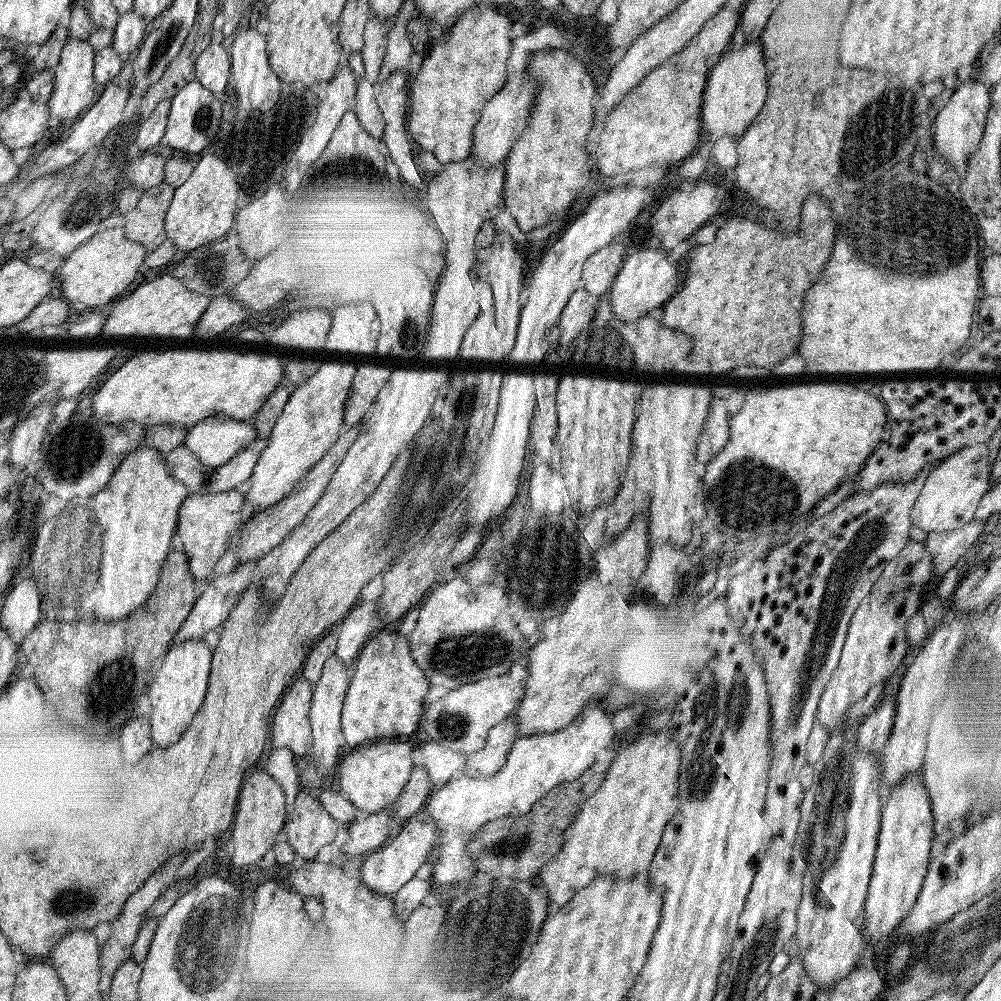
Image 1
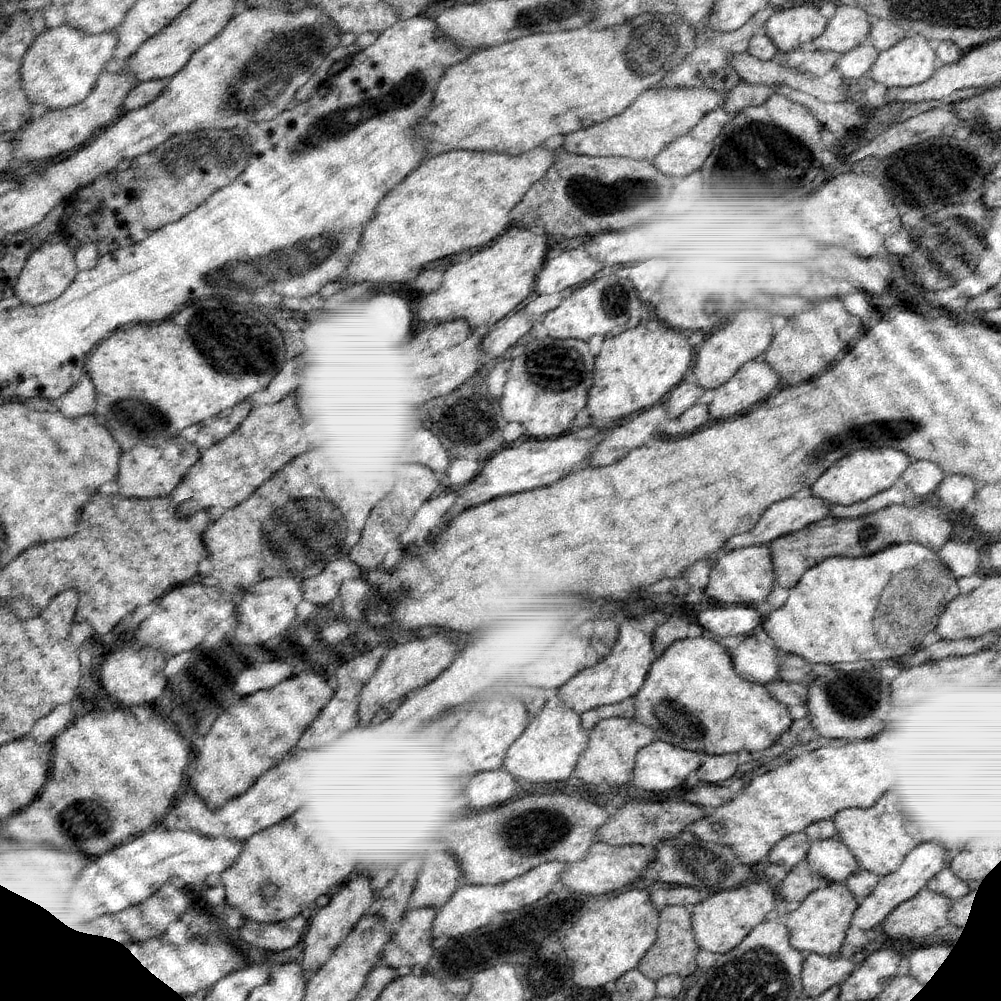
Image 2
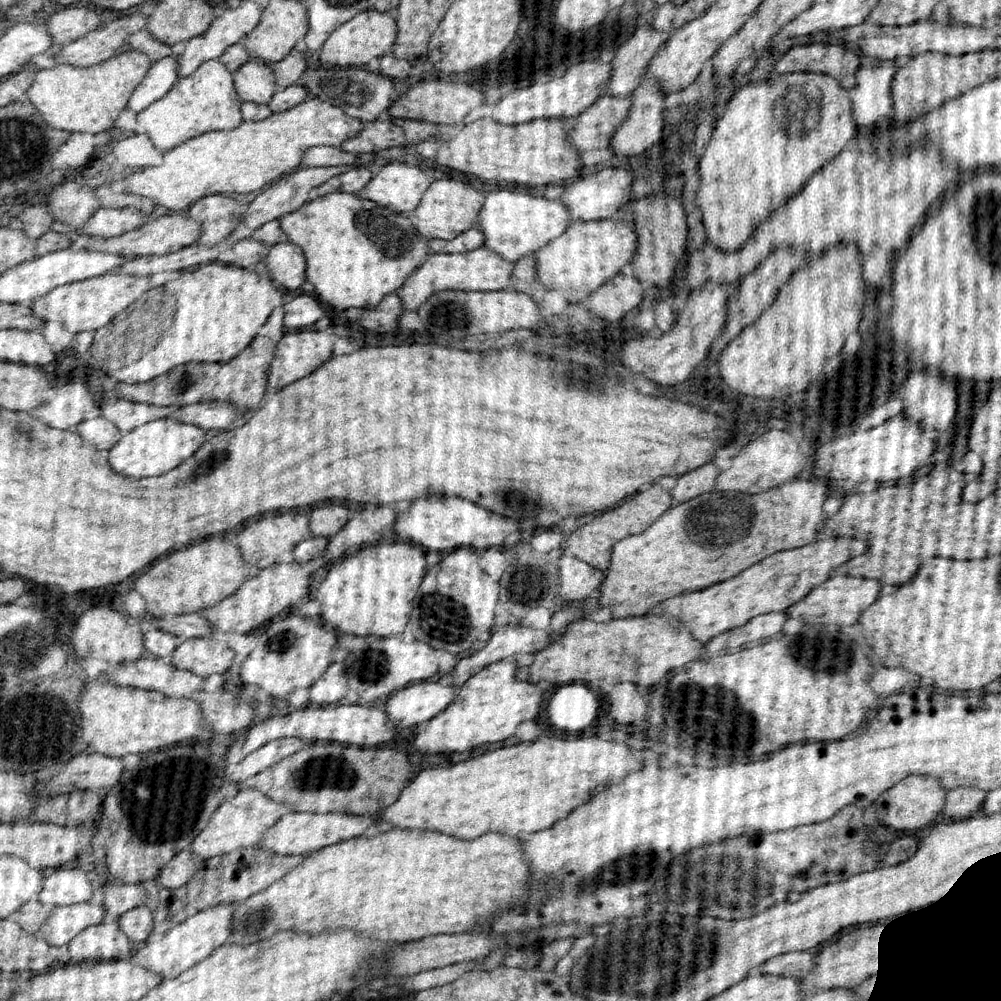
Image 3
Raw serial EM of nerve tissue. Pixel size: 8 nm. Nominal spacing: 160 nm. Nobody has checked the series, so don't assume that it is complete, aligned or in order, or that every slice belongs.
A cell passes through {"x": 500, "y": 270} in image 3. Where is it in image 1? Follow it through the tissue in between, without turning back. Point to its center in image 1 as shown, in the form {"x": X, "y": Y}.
{"x": 310, "y": 427}

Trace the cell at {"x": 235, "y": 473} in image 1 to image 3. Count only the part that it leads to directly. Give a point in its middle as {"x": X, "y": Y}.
{"x": 302, "y": 312}

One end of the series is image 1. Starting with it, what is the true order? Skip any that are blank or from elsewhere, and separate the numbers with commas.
1, 2, 3

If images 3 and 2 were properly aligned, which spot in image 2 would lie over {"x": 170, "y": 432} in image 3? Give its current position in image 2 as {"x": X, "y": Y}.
{"x": 857, "y": 490}

